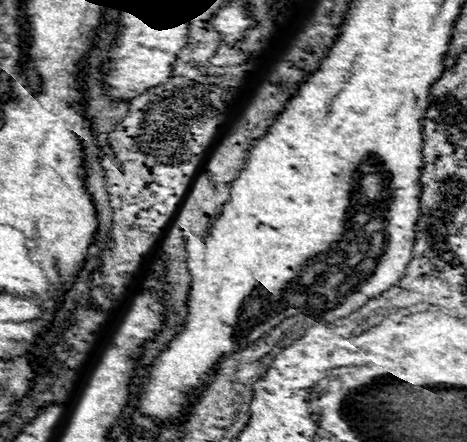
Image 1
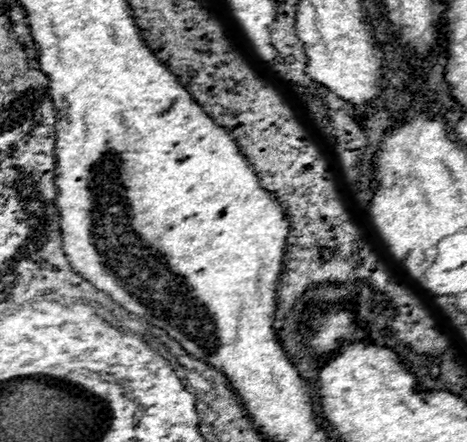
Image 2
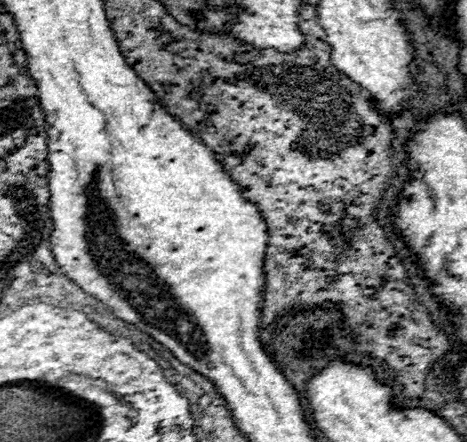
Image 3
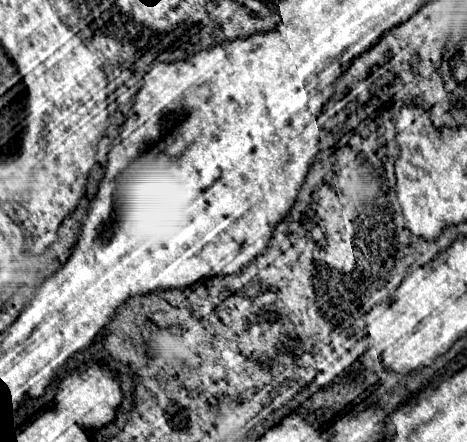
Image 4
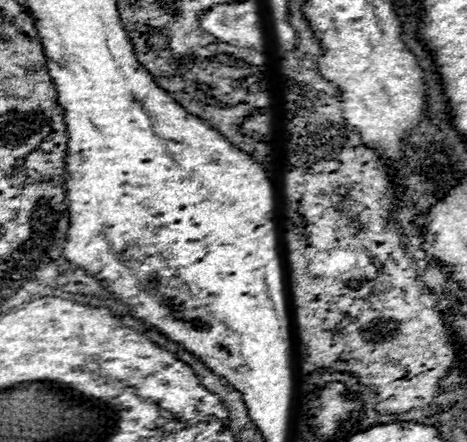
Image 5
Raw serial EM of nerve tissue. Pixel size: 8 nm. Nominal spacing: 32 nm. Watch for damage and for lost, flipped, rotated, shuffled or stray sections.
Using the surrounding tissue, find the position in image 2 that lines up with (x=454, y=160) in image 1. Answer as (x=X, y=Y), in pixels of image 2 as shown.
(x=23, y=152)

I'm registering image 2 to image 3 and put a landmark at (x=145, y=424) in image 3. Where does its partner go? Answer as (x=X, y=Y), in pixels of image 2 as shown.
(x=153, y=419)

